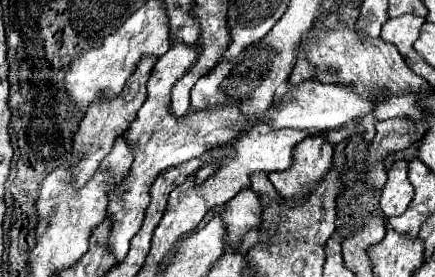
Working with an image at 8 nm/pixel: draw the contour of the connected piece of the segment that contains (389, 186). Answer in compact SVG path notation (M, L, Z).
M396 161L388 171L388 181L382 189L380 207L384 211L384 217L396 217L402 215L408 207L408 203L414 197L414 189L408 181L408 163Z

